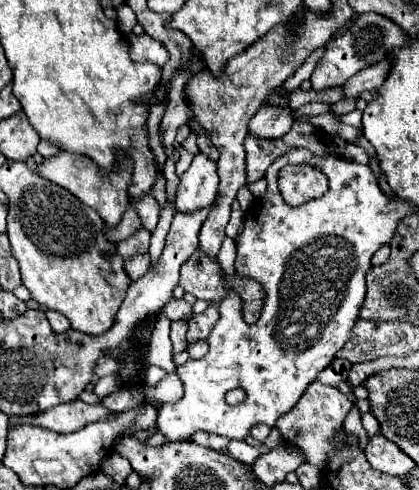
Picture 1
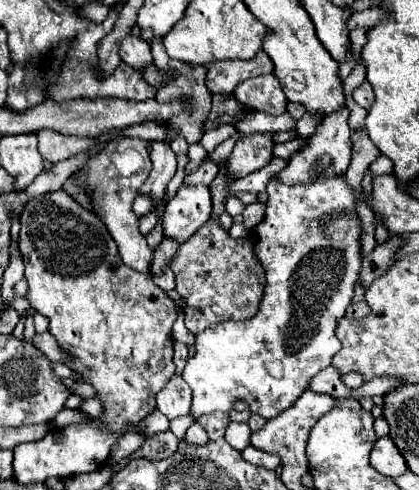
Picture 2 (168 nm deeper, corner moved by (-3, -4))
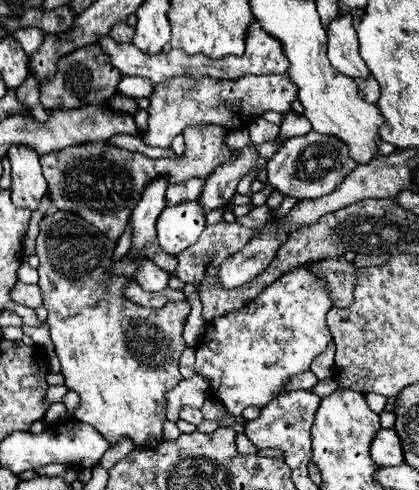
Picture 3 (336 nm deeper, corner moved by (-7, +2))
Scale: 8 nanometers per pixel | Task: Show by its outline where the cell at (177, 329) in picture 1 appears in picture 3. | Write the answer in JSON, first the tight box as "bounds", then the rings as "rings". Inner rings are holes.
{"bounds":[179,348,195,378],"rings":[[[185,348],[185,352],[181,354],[181,362],[179,362],[179,370],[185,378],[195,376],[195,350],[193,348]]]}

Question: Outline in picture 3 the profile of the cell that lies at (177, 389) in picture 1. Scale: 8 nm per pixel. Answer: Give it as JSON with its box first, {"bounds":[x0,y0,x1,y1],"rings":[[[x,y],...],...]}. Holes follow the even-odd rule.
{"bounds":[167,376,209,422],"rings":[[[193,376],[191,380],[179,382],[171,392],[167,392],[167,420],[177,422],[181,406],[201,408],[209,398],[209,382],[203,376]]]}

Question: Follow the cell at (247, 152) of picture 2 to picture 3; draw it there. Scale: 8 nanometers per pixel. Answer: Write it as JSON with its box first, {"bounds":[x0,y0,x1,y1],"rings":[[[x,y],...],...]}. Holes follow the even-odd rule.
{"bounds":[199,146,257,212],"rings":[[[247,146],[237,152],[235,160],[231,164],[219,166],[205,182],[203,192],[199,196],[199,204],[205,212],[225,208],[233,194],[237,192],[237,184],[243,174],[247,174],[257,162],[257,152],[253,146]]]}

